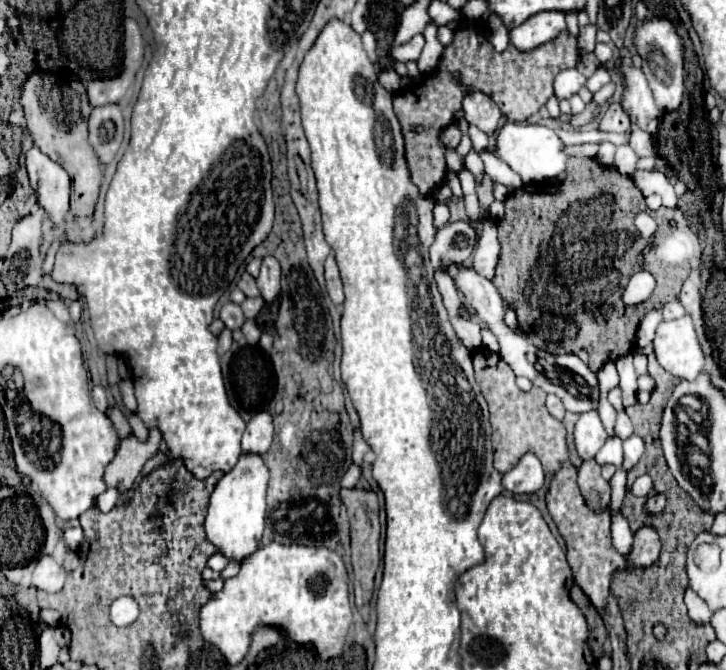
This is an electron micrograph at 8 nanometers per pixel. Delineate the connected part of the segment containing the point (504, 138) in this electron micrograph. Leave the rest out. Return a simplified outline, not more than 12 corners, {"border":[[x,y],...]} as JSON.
{"border":[[506,123],[494,155],[540,183],[566,169],[550,127]]}

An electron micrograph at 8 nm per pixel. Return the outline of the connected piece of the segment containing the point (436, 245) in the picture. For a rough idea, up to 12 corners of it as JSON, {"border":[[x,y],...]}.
{"border":[[470,221],[438,229],[430,247],[436,269],[464,263],[476,245]]}

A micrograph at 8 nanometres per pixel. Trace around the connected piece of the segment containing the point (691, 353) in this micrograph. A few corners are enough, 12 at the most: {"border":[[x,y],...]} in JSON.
{"border":[[692,317],[662,321],[654,337],[658,363],[696,379],[704,355]]}

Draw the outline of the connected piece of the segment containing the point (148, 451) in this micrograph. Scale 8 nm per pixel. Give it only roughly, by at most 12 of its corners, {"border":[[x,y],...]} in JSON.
{"border":[[162,435],[124,437],[104,473],[106,485],[128,491]]}

